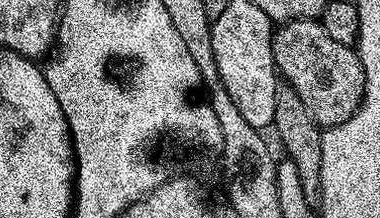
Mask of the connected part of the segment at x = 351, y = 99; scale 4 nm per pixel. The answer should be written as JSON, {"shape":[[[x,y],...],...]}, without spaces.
{"shape":[[[319,19],[291,20],[281,23],[272,34],[272,53],[276,71],[302,98],[306,110],[321,129],[346,122],[360,108],[364,97],[364,67],[360,53],[351,44],[334,42]]]}

